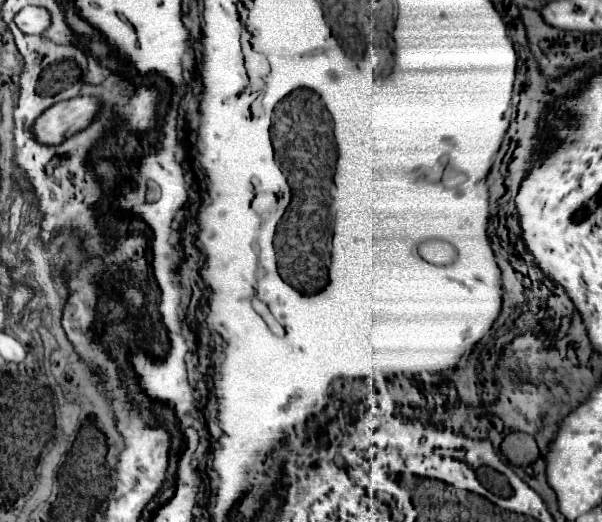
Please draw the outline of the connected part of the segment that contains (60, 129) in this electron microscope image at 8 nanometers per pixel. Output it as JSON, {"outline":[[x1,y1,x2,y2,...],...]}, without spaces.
{"outline":[[78,96,64,102,56,102,56,106,46,108,36,118,32,134,40,144,60,144,64,138,70,138,74,132,86,128,96,116,98,108,100,102,90,96]]}

